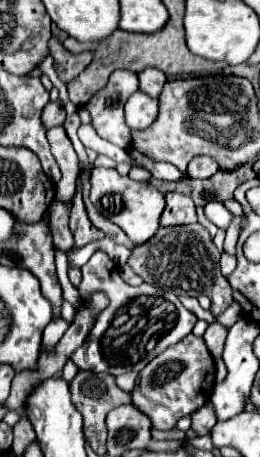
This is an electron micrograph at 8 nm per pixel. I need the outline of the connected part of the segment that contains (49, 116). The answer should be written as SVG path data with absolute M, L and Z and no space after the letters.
M47 103L43 109L43 125L45 127L57 127L65 121L65 109L59 103Z

